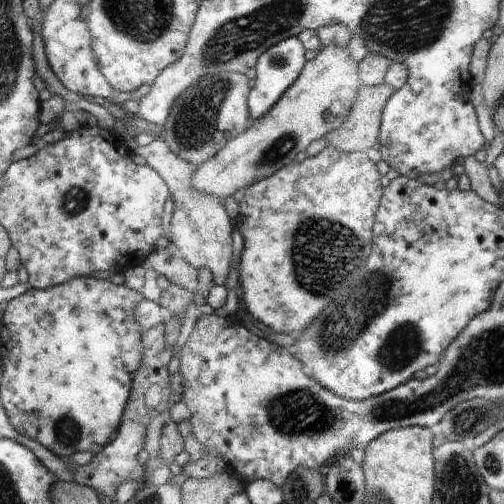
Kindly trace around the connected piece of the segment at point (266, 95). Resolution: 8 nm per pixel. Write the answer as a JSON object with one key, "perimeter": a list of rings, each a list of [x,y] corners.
{"perimeter":[[[290,37],[278,44],[273,45],[268,51],[258,57],[256,63],[256,78],[254,81],[254,90],[249,92],[248,105],[250,109],[250,126],[254,126],[256,120],[262,120],[262,116],[266,116],[270,112],[270,108],[274,106],[282,98],[282,95],[292,87],[301,71],[304,70],[305,64],[305,45],[298,37]]]}

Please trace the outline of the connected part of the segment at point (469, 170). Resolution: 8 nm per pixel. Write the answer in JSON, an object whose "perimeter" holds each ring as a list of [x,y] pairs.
{"perimeter":[[[467,156],[463,161],[464,175],[462,180],[467,189],[474,191],[492,204],[502,204],[502,200],[494,191],[486,166],[476,160],[474,156]]]}

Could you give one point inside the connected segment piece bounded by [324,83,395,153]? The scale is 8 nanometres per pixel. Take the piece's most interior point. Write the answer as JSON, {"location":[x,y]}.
{"location":[361,130]}

